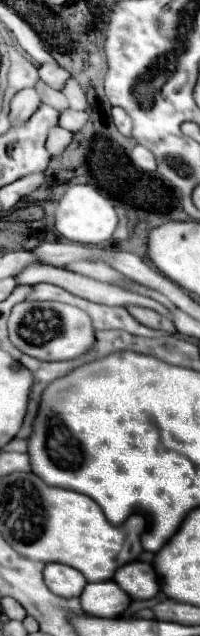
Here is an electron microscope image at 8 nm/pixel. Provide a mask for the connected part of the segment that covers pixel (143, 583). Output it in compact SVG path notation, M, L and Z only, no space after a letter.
M128 562L126 566L120 566L112 580L130 596L130 600L150 600L160 590L158 576L152 564L146 562Z

